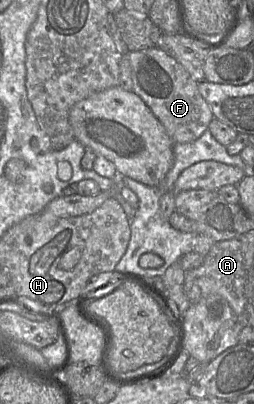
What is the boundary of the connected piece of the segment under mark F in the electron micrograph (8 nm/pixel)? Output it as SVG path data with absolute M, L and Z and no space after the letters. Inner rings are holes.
M156 46L130 51L128 59L132 91L150 108L173 143L189 143L198 139L214 118L208 103L198 91L198 82L175 59Z

